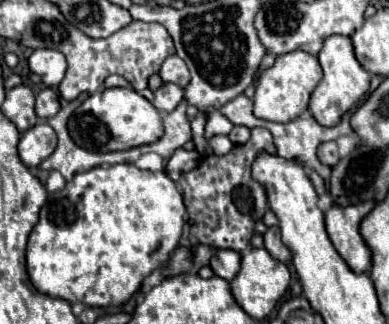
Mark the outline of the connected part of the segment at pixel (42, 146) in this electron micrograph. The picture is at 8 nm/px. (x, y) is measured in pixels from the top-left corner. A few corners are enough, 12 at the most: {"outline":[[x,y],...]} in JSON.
{"outline":[[35,125],[19,141],[19,159],[37,167],[57,145],[49,125]]}

